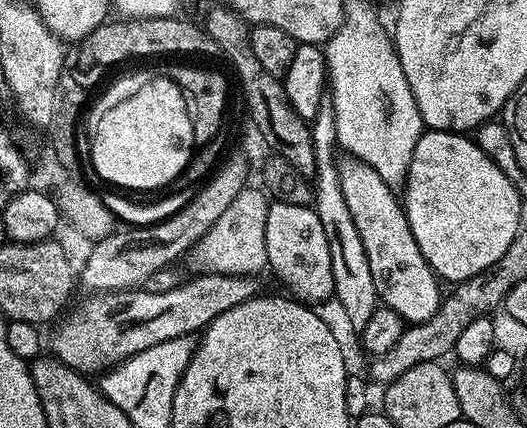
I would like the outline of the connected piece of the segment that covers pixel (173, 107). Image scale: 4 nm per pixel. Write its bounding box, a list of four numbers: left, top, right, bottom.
[90,81,194,191]

